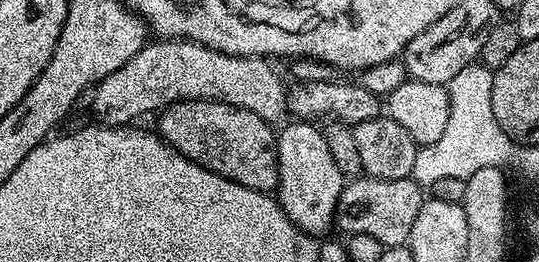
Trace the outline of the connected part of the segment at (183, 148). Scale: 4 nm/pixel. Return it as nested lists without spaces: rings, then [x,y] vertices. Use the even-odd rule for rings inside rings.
[[[180,100],[178,104],[170,104],[156,117],[156,120],[158,128],[156,131],[161,139],[191,162],[256,192],[267,194],[276,189],[278,184],[276,131],[258,114],[214,100]]]

